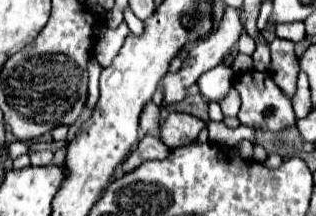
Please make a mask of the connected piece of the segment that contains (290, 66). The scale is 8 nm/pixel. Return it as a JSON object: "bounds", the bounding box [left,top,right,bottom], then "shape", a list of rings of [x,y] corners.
{"bounds":[270,40,300,98],"shape":[[[274,40],[270,44],[270,52],[272,52],[272,64],[270,64],[270,74],[272,80],[278,84],[278,88],[292,98],[296,92],[296,80],[300,74],[300,66],[298,66],[298,58],[294,54],[294,42],[288,40]]]}

